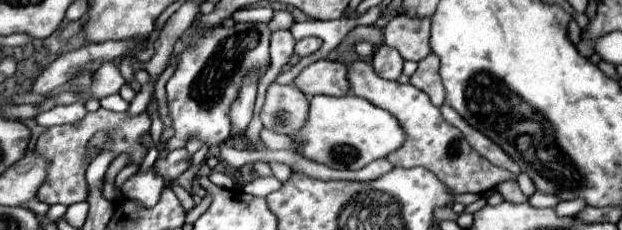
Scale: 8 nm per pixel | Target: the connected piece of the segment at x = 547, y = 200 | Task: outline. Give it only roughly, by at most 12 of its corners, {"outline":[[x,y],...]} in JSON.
{"outline":[[543,192],[529,196],[529,204],[537,208],[553,208],[559,202],[557,196]]}

